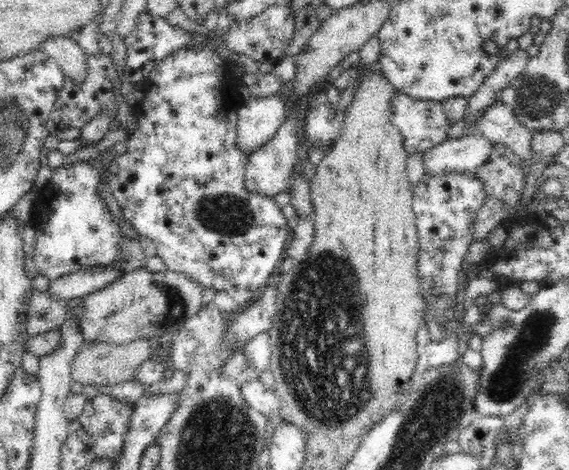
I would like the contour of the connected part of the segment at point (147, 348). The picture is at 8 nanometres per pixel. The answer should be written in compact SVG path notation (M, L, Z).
M136 340L128 342L126 345L109 344L102 342L84 342L78 349L70 373L74 382L81 383L83 386L102 386L116 385L117 383L126 383L132 381L138 367L144 361L152 357L152 345L150 340Z

